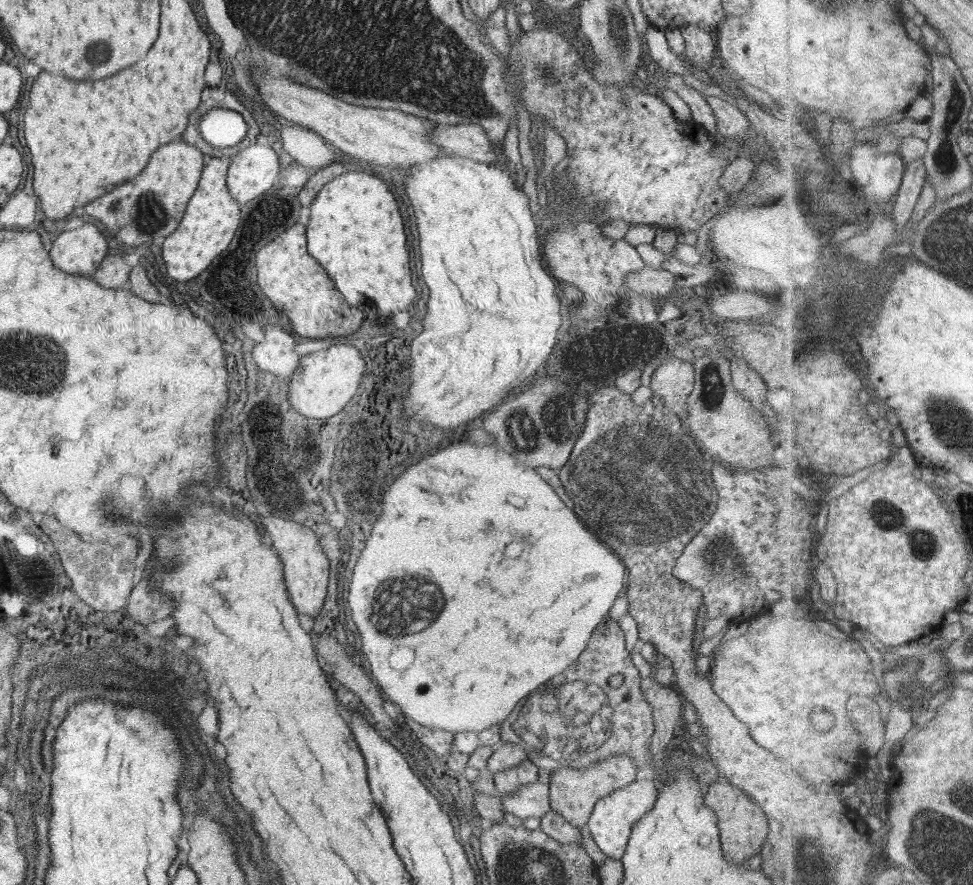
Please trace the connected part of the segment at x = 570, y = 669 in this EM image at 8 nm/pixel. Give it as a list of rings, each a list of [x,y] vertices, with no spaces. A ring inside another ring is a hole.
[[[605,618],[597,624],[577,660],[532,692],[517,702],[500,723],[499,736],[501,741],[519,743],[537,769],[544,768],[545,772],[550,773],[558,769],[582,769],[606,756],[619,755],[629,755],[636,762],[637,769],[649,766],[649,742],[654,734],[652,712],[641,694],[639,673],[631,663],[622,630],[616,620]],[[613,674],[623,676],[623,683],[617,689],[608,687],[606,683]]]

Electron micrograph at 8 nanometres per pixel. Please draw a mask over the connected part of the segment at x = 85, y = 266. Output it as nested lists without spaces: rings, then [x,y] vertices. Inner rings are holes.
[[[89,222],[57,230],[48,256],[55,268],[74,275],[92,274],[107,252],[107,243],[99,230]]]

